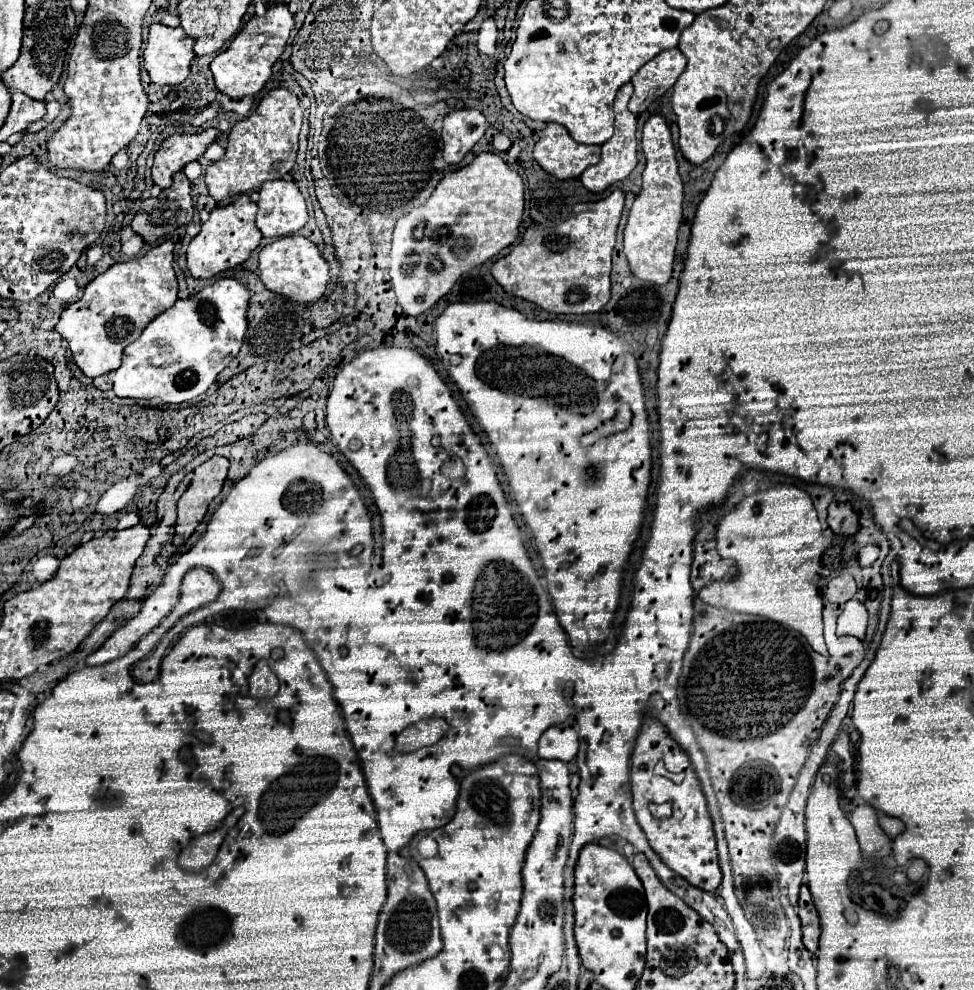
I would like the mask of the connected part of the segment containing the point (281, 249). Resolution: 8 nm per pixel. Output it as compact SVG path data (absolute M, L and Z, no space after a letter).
M287 235L275 239L259 251L259 277L267 289L307 305L323 297L325 285L329 281L329 267L315 243L301 235Z

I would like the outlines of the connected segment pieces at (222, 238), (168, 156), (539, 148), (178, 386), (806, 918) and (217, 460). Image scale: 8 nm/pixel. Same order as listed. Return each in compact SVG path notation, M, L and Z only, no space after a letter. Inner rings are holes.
M249 195L237 197L233 203L225 207L217 207L209 213L209 219L201 225L199 235L189 243L187 249L187 267L193 277L209 279L225 269L233 269L247 261L253 249L257 249L261 241L261 231L255 225L257 205L249 199Z
M203 129L195 135L183 133L183 135L167 137L153 159L153 167L151 167L153 183L159 185L161 189L171 187L173 173L181 171L189 161L199 159L205 153L205 149L215 141L215 137L217 137L217 129Z
M547 123L535 143L533 157L557 179L573 179L601 159L601 149L599 145L581 145L573 141L563 125Z
M221 277L213 285L203 287L199 293L177 299L177 303L157 315L141 333L137 341L125 347L123 363L109 377L113 381L113 391L117 397L133 399L153 399L159 397L163 403L187 403L203 395L215 377L229 365L229 361L239 353L245 333L247 333L247 309L251 291L237 279Z
M801 885L801 891L799 891L799 917L803 927L803 943L811 953L815 953L817 941L819 941L819 921L817 921L817 911L811 901L811 893L807 885Z
M215 455L193 471L193 481L189 483L187 491L181 495L177 503L179 517L173 537L175 547L187 541L191 533L197 529L197 525L203 521L209 503L219 495L223 487L227 469L229 469L229 459Z

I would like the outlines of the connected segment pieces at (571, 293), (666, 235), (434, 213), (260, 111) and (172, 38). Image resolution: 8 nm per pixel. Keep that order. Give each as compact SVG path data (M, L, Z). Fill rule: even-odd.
M615 189L605 199L589 203L587 209L563 223L531 225L509 255L491 267L495 281L515 297L531 301L551 313L597 313L611 297L611 253L615 231L623 213L625 195Z
M651 115L645 121L641 145L643 145L647 165L643 171L643 187L633 201L633 207L629 211L629 221L623 231L623 243L625 243L623 251L629 261L629 269L637 279L665 285L671 279L677 229L683 217L683 209L681 209L683 183L677 171L671 133L663 115Z
M479 153L467 167L445 175L429 201L403 215L393 231L391 281L399 305L407 315L421 315L451 291L457 277L495 257L501 249L515 243L523 215L523 181L497 153Z
M283 87L269 91L261 99L253 115L233 125L225 157L207 167L205 183L209 195L217 201L225 201L239 193L257 191L269 179L283 179L295 165L301 121L303 121L303 109L295 93Z
M151 25L149 39L143 51L143 65L155 85L179 85L189 77L189 65L195 59L193 39L181 31L181 27L165 27L165 25Z

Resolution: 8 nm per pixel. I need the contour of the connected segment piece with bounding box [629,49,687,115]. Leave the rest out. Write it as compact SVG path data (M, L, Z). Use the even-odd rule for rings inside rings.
M679 49L661 51L649 63L645 63L631 79L635 91L629 101L629 111L639 115L667 89L673 87L677 77L683 73L687 61Z

